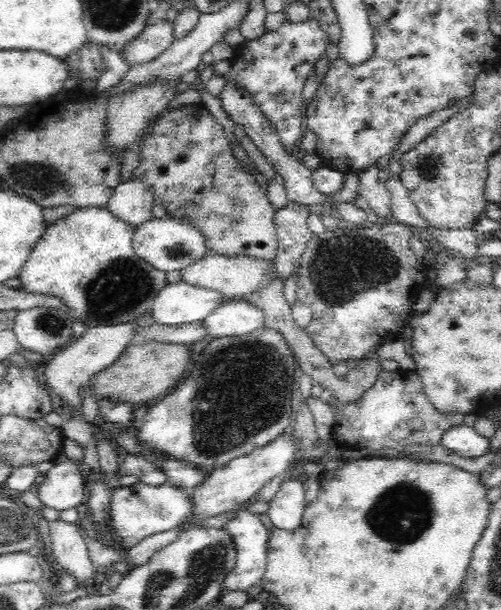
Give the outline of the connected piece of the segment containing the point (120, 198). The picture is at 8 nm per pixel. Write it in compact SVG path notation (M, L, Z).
M137 178L118 183L107 202L108 209L114 215L132 224L136 229L153 217L151 213L153 206L155 203L150 187Z

